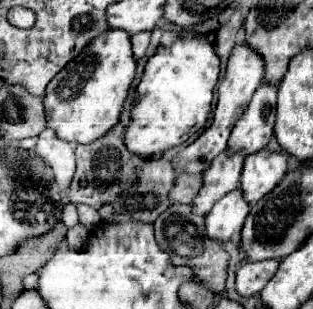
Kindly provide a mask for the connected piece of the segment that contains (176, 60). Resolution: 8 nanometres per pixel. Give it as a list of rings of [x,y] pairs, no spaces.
[[[202,34],[176,38],[170,50],[160,46],[148,60],[144,76],[136,88],[138,94],[132,108],[132,122],[126,128],[126,148],[138,156],[150,158],[200,132],[212,110],[212,90],[218,82],[218,74],[220,60],[214,44]]]

